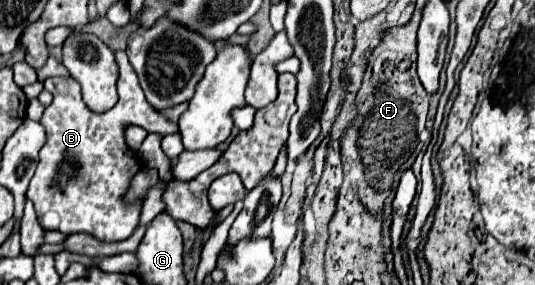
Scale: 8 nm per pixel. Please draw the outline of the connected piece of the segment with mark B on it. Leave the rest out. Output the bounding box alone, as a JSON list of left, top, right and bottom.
[27,51,179,241]

